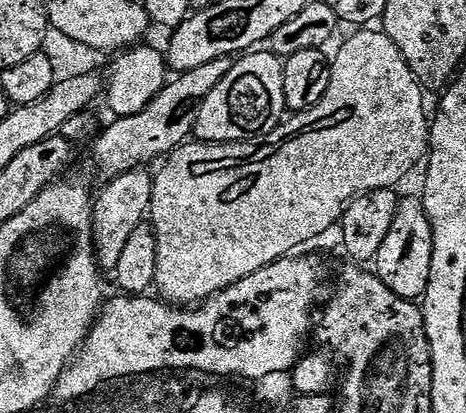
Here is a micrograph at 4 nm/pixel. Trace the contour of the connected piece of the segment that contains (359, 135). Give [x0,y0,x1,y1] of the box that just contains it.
[149,29,429,305]

